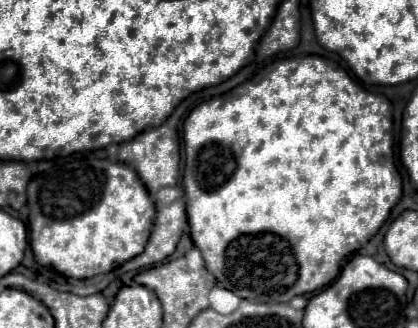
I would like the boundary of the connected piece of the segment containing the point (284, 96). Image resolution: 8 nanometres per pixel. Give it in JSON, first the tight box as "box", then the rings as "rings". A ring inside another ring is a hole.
{"box":[183,56,401,304],"rings":[[[299,56],[277,60],[263,68],[261,72],[257,72],[247,82],[239,84],[237,88],[199,104],[183,124],[183,140],[185,140],[185,156],[187,156],[183,188],[185,188],[191,238],[195,246],[201,250],[205,266],[217,278],[217,282],[223,288],[231,290],[233,294],[239,294],[241,298],[251,298],[255,302],[267,302],[267,304],[289,302],[293,296],[309,294],[331,284],[341,270],[341,262],[351,252],[365,246],[373,234],[377,234],[377,230],[385,224],[393,206],[401,198],[401,176],[393,160],[391,106],[387,98],[367,94],[363,84],[355,82],[343,66],[321,56]],[[371,122],[379,122],[379,130],[383,130],[385,134],[377,144],[373,144],[373,140],[369,144],[367,138],[367,130],[371,130]]]}

